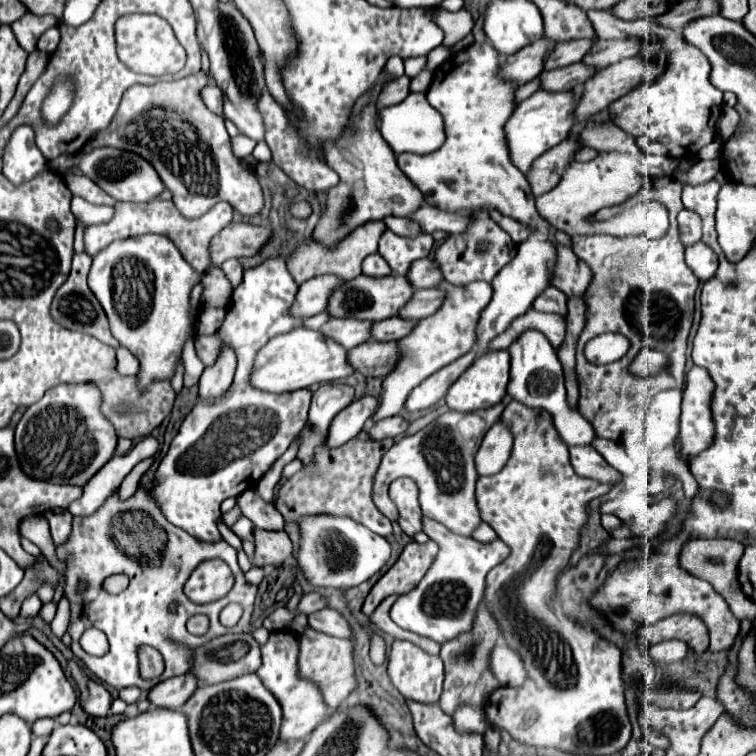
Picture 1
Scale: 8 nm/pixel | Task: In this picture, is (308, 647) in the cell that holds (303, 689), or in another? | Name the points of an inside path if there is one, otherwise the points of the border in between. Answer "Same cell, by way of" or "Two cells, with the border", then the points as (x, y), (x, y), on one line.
Two cells, with the border (301, 636), (299, 640), (298, 673), (302, 679), (310, 680), (319, 687), (323, 700), (327, 705), (327, 716)

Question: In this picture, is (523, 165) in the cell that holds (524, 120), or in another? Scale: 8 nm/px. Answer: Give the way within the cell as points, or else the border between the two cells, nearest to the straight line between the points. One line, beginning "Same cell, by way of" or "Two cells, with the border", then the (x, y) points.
Same cell, by way of (526, 143)

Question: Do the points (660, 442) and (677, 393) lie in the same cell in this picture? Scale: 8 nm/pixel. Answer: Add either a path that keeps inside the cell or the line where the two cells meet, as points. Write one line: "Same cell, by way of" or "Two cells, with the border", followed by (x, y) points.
Same cell, by way of (664, 418)

